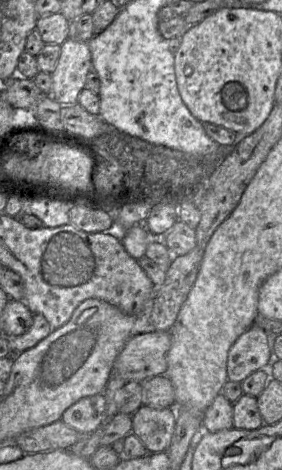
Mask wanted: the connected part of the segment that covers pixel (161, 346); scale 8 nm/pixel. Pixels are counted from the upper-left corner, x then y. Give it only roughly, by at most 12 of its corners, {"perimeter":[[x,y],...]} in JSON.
{"perimeter":[[136,331],[113,373],[139,383],[164,375],[169,331]]}

